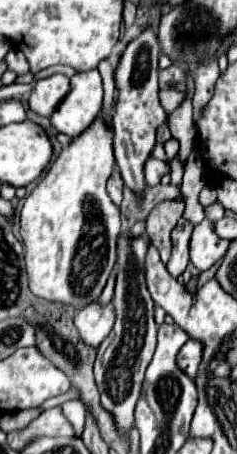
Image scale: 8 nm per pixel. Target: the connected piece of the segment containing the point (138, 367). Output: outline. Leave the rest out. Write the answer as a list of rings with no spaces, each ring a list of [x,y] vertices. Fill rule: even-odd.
[[[118,238],[118,276],[112,298],[112,304],[116,306],[116,324],[108,338],[100,344],[94,364],[94,376],[100,390],[100,404],[106,412],[112,414],[112,420],[120,436],[126,436],[134,426],[134,408],[142,392],[144,372],[156,350],[158,326],[154,322],[154,302],[144,280],[146,250],[148,238]]]

